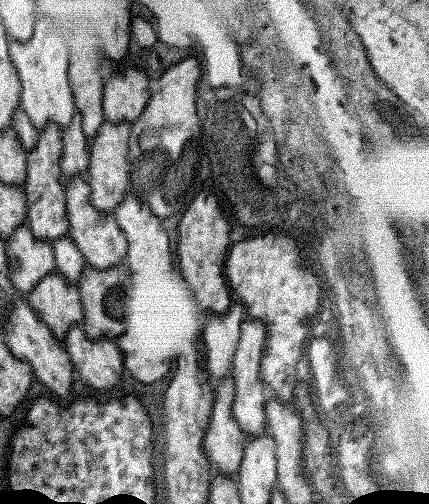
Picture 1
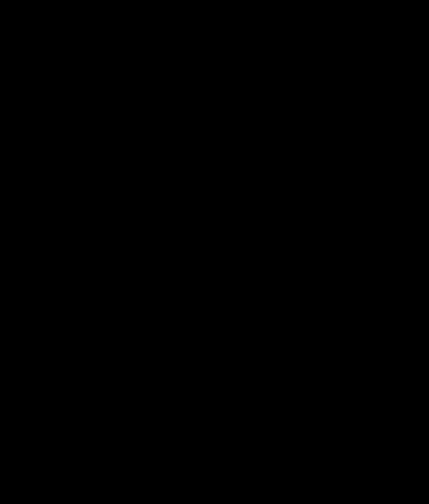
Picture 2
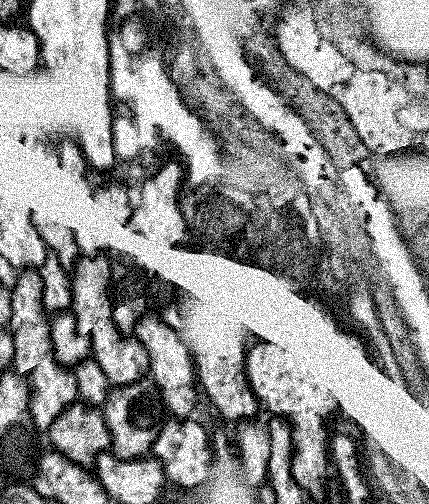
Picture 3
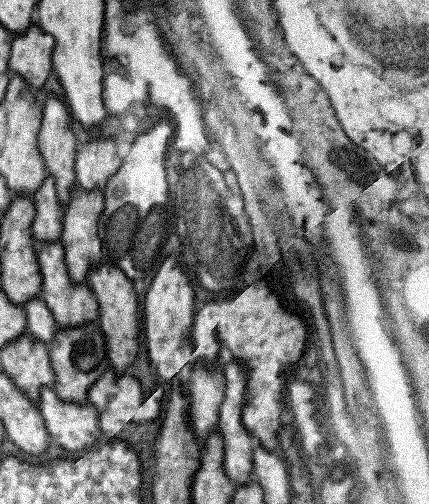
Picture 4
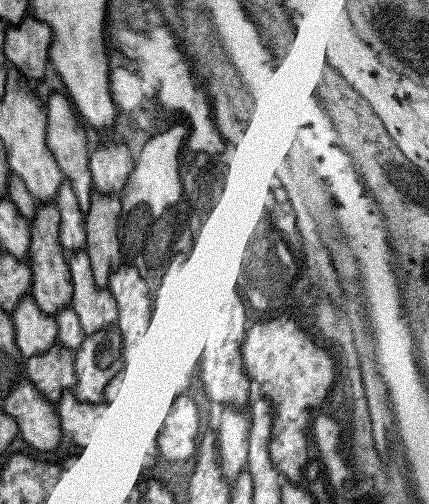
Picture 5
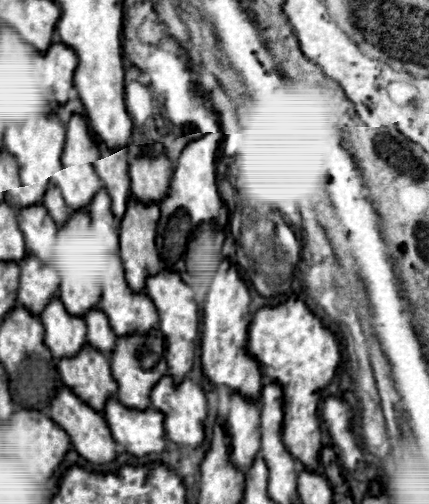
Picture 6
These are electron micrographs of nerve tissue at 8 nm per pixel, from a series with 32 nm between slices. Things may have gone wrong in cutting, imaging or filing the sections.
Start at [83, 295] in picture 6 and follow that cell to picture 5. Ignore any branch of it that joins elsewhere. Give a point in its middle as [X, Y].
[52, 288]

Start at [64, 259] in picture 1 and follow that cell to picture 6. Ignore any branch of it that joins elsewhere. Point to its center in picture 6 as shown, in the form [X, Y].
[99, 335]

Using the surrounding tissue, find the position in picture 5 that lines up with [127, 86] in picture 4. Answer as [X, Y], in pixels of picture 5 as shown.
[138, 81]

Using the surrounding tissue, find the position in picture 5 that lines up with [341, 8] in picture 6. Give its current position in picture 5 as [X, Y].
[359, 18]

